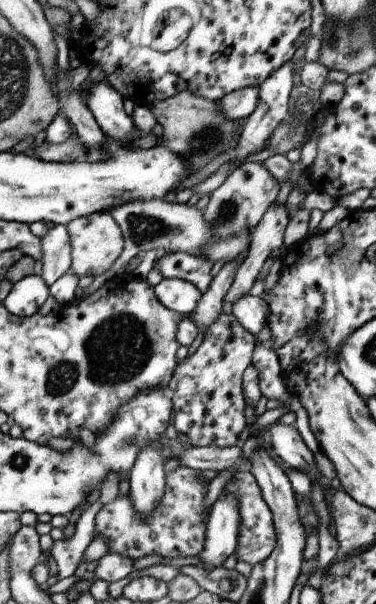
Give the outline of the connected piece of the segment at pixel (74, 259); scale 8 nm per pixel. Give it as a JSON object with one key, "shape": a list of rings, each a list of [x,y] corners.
{"shape":[[[96,212],[84,217],[74,218],[65,224],[70,238],[71,264],[69,271],[77,278],[90,276],[92,279],[107,271],[116,262],[123,248],[120,228],[110,214]]]}

